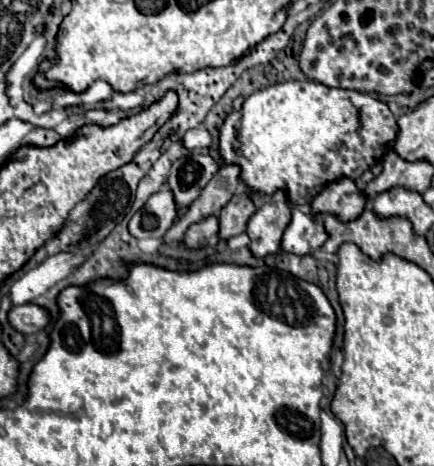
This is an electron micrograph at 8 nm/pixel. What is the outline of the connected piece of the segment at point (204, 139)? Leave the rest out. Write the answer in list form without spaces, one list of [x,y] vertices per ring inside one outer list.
[[[198,126],[194,130],[188,130],[182,138],[182,146],[190,152],[196,152],[196,150],[202,150],[202,148],[208,148],[212,142],[212,136],[208,134],[208,130],[204,126]]]

